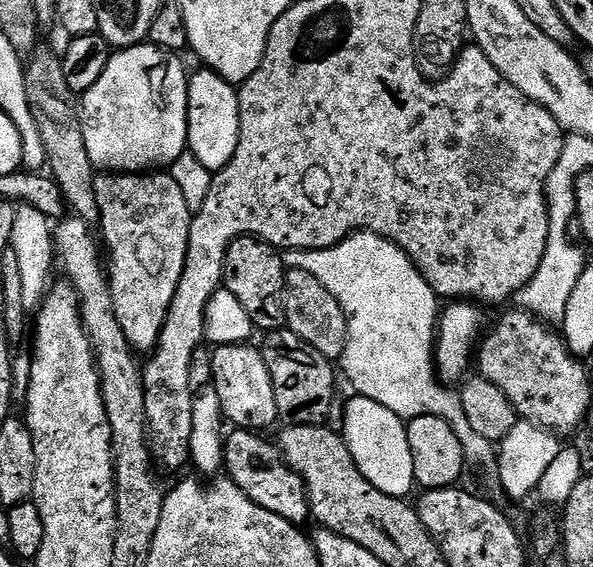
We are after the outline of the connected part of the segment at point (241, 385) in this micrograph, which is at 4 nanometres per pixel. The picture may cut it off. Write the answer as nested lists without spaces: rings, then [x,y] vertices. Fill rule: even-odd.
[[[248,343],[223,345],[213,352],[213,383],[211,385],[219,394],[221,411],[224,419],[229,420],[241,430],[265,430],[274,423],[278,423],[279,417],[275,406],[275,386],[271,386],[271,374],[267,362],[261,356],[260,347],[251,347]]]

